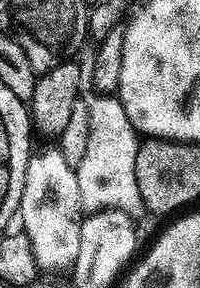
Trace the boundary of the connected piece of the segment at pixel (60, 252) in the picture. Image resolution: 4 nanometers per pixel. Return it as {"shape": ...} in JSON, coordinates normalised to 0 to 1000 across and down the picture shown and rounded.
{"shape":[[[300,517],[170,531],[135,569],[115,625],[115,681],[95,733],[100,795],[155,833],[190,941],[325,938],[360,927],[395,889],[395,806],[415,767],[415,719],[395,681],[385,594],[315,556]]]}

